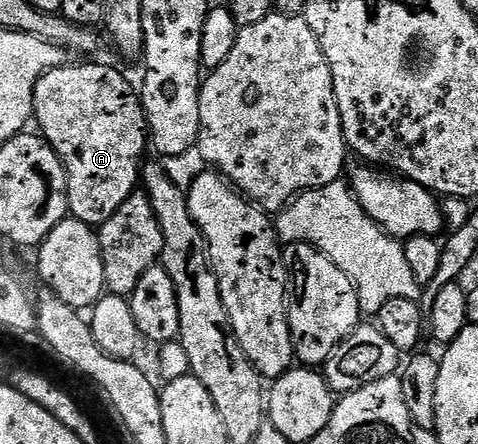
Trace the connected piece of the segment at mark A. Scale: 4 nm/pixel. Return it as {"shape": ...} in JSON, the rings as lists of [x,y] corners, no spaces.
{"shape":[[[85,60],[82,66],[72,66],[66,64],[49,70],[39,80],[39,84],[35,84],[35,96],[33,97],[33,118],[35,119],[36,129],[42,138],[48,142],[50,148],[59,156],[59,160],[65,169],[65,182],[69,185],[69,214],[74,218],[83,220],[83,224],[100,228],[107,220],[111,220],[111,216],[115,216],[115,212],[119,212],[119,208],[126,202],[130,196],[138,189],[139,179],[143,174],[143,161],[141,157],[145,154],[145,146],[147,150],[147,127],[145,125],[145,109],[141,107],[141,95],[133,86],[116,70],[113,66],[100,66],[97,62],[89,62],[93,60]]]}

